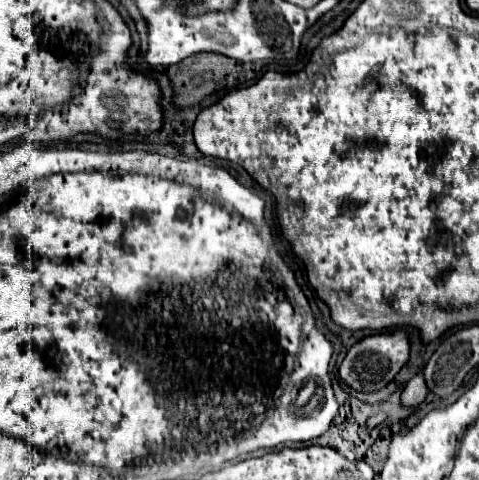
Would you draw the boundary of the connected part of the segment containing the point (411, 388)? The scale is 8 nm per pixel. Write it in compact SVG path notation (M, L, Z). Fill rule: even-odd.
M417 372L405 386L403 394L401 394L401 400L405 406L409 408L415 408L419 406L427 396L427 384L425 384L425 378L423 378L423 372Z

